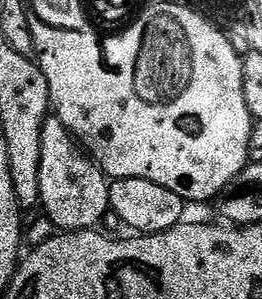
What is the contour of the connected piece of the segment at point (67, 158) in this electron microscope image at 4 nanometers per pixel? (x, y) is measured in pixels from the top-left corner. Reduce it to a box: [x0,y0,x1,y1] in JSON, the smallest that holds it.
[40,114,111,232]

